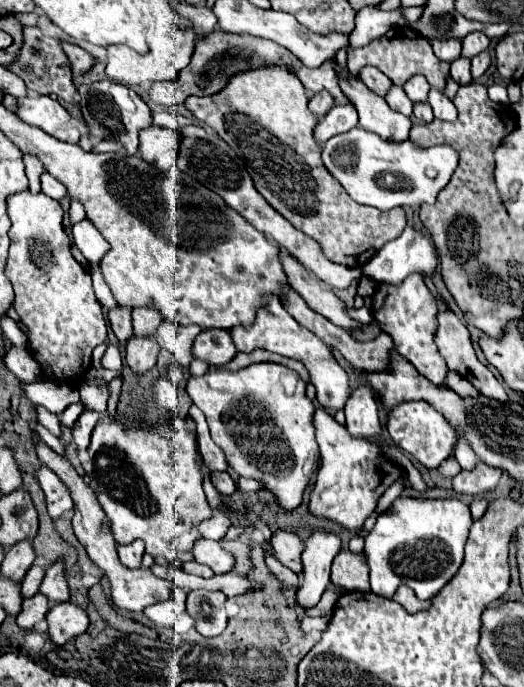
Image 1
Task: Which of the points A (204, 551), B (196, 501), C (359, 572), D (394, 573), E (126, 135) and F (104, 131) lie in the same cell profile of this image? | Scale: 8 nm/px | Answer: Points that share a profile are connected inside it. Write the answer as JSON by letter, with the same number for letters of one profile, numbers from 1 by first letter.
{"A":1,"B":2,"C":3,"D":4,"E":5,"F":5}

